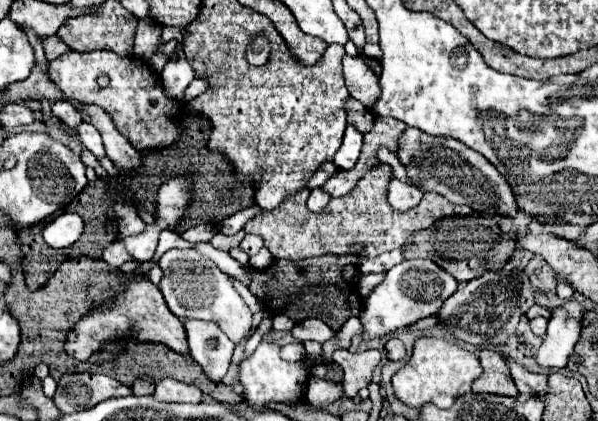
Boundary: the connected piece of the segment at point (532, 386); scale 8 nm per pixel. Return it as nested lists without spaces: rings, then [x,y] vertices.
[[[503,354],[503,358],[507,360],[507,366],[511,370],[511,376],[515,380],[515,386],[521,394],[541,394],[541,390],[545,390],[545,382],[547,382],[547,376],[545,374],[535,374],[535,372],[529,372],[525,366],[517,364],[513,358],[509,358],[507,354]]]

